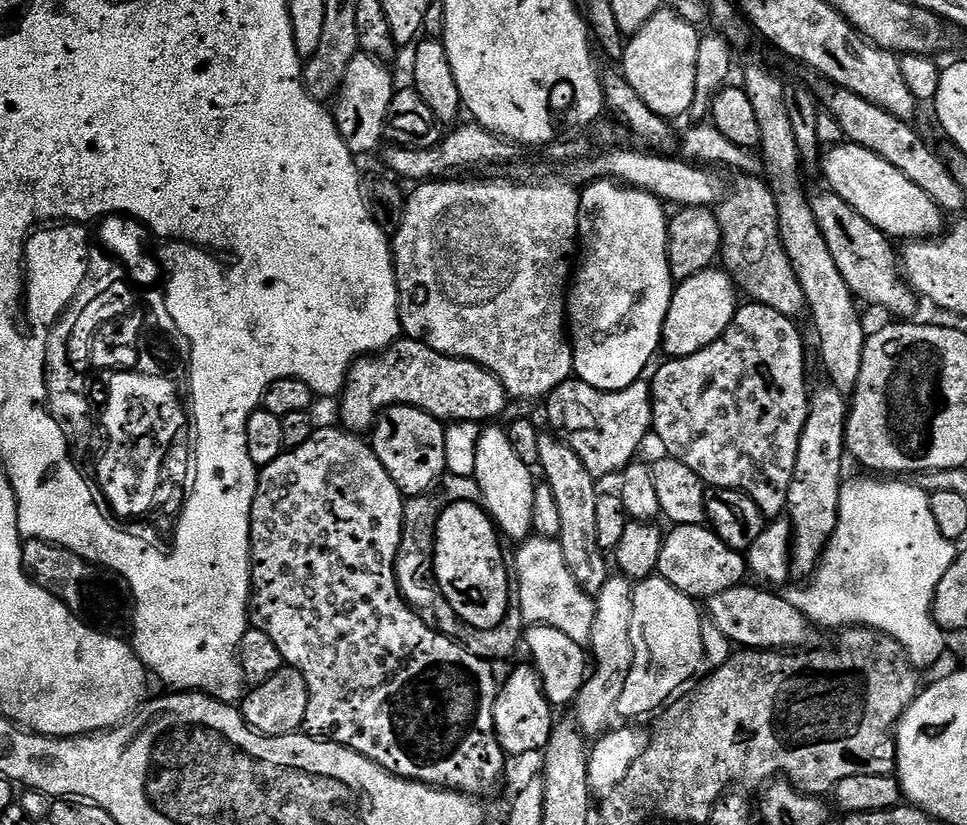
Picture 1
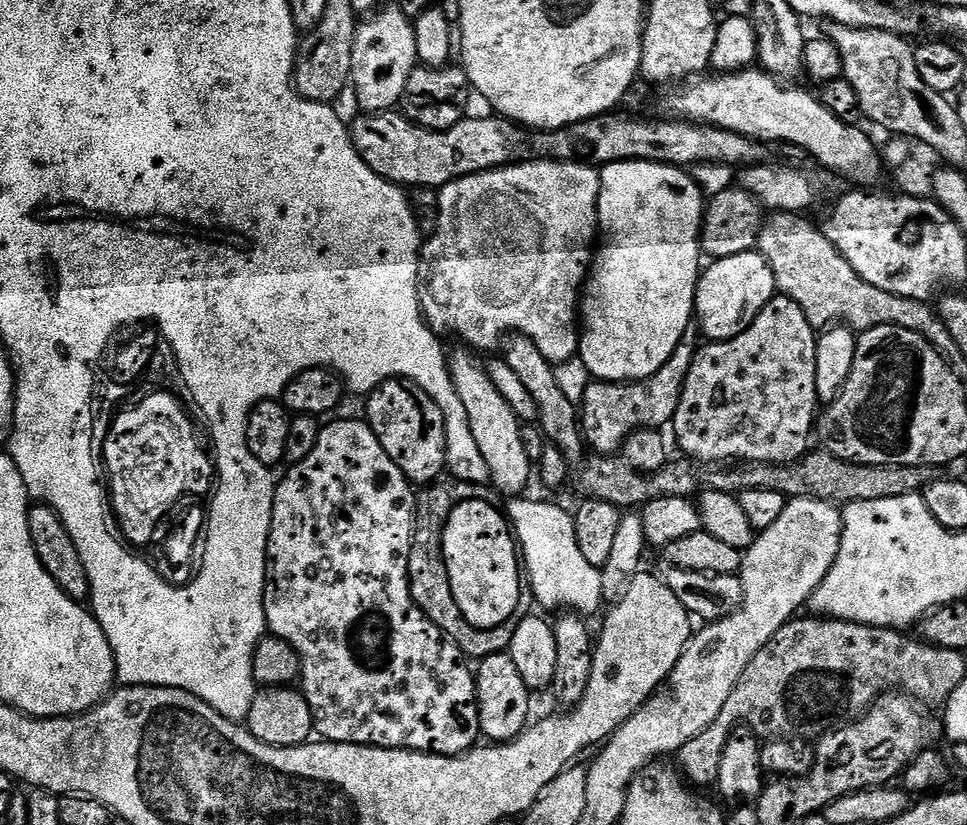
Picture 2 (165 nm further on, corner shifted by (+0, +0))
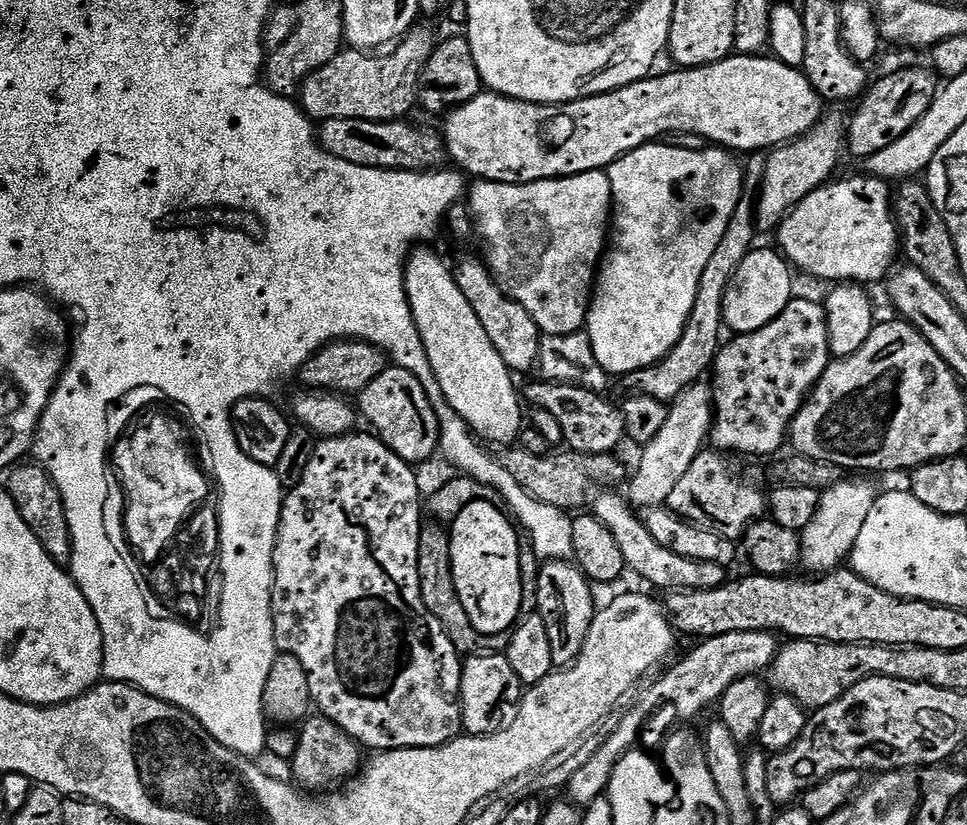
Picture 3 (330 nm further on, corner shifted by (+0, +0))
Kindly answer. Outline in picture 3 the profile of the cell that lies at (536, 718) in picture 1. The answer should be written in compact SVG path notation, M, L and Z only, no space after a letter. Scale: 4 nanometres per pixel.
M469 655L460 670L460 712L464 715L463 731L469 736L489 736L502 731L515 718L522 695L520 679L507 655L480 655Z

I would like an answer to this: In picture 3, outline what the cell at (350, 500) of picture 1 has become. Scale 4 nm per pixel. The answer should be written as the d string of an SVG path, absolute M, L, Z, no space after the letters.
M356 435L330 436L321 439L317 443L314 454L310 458L310 466L306 466L306 474L302 474L302 482L298 482L298 486L287 489L286 495L283 497L280 506L280 525L276 531L276 549L272 555L272 621L274 622L276 646L280 652L285 652L294 658L298 658L298 662L302 662L302 666L306 666L306 674L310 678L312 703L318 709L319 715L325 716L327 720L333 720L339 728L346 730L346 734L353 736L357 744L363 746L365 749L376 748L372 750L437 748L443 744L449 744L451 740L455 740L457 736L461 735L464 727L464 715L460 712L460 670L462 667L462 656L461 653L456 651L454 642L450 642L450 638L446 634L442 622L438 622L438 618L434 618L434 614L430 614L430 610L426 610L426 602L422 602L422 590L420 589L420 579L418 578L418 546L420 545L420 529L422 527L422 519L420 520L420 512L422 516L422 496L420 500L420 484L416 481L417 469L413 465L406 463L402 458L398 458L398 454L391 452L375 435Z

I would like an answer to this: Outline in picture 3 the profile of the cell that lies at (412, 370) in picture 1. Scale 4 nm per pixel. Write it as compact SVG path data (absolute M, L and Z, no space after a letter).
M545 383L523 385L522 396L525 401L532 403L533 409L541 408L558 421L562 426L565 441L570 442L573 452L590 454L591 456L606 456L615 453L620 443L625 443L624 414L619 407L616 408L601 393L592 392L590 389L577 384Z

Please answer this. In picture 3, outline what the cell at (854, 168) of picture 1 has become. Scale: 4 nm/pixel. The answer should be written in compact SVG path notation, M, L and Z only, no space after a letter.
M733 54L716 64L707 64L701 68L672 70L676 72L668 72L665 76L652 74L613 92L587 96L584 100L571 100L569 104L527 104L484 90L461 108L453 108L443 117L444 144L448 148L451 163L461 164L456 166L469 177L472 175L476 176L472 178L493 180L499 184L529 184L539 180L553 180L559 176L607 170L627 152L659 141L667 137L664 136L667 132L701 136L708 140L704 142L709 145L736 154L760 154L782 144L792 143L822 120L821 98L812 89L803 71L790 67L783 59L766 55Z

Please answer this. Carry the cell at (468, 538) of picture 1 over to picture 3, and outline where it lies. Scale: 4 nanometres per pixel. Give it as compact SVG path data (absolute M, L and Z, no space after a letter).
M491 499L470 502L470 506L466 506L462 514L458 514L458 518L450 524L450 558L454 586L458 590L462 610L466 610L474 630L484 638L499 632L507 633L521 619L524 593L522 578L519 576L519 544L522 540L519 535L516 536L517 525L509 519L503 507L495 508L492 503Z

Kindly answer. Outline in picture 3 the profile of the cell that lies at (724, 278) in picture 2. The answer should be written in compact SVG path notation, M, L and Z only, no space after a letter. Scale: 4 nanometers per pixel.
M757 247L738 266L724 291L724 328L732 334L762 330L794 299L793 269L779 251Z

